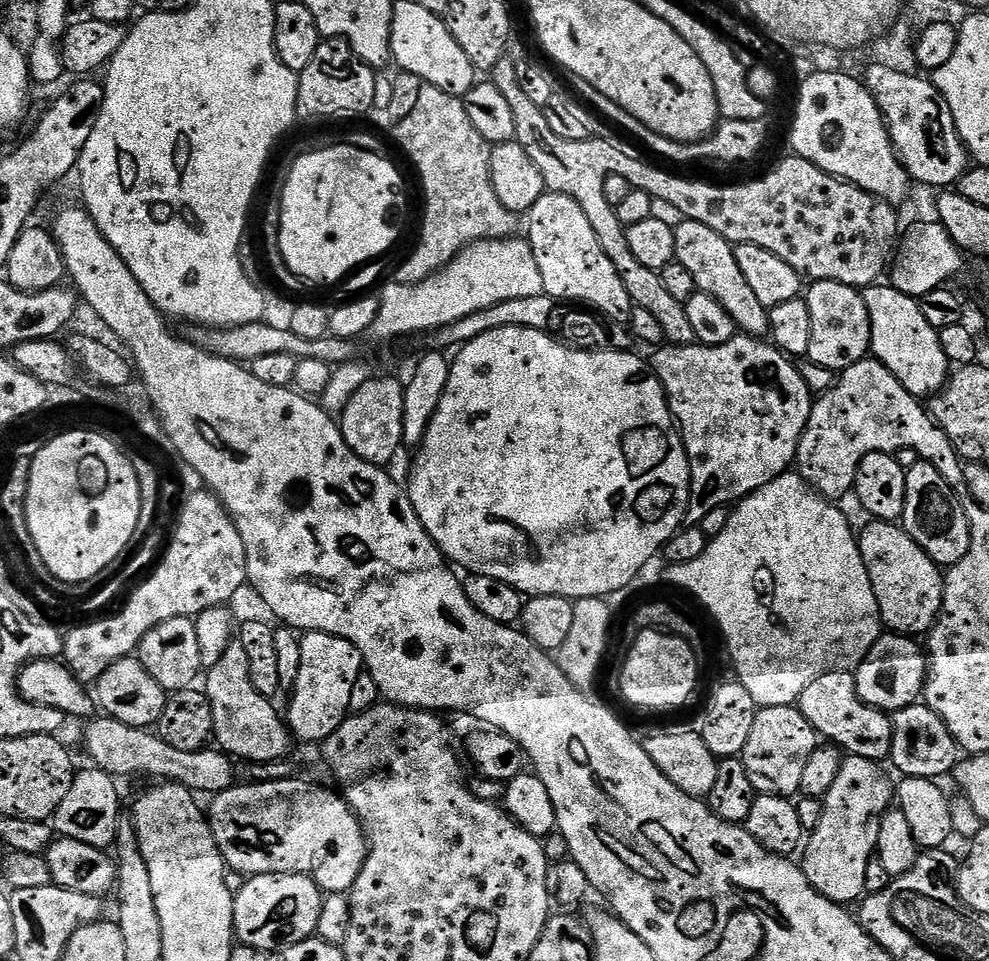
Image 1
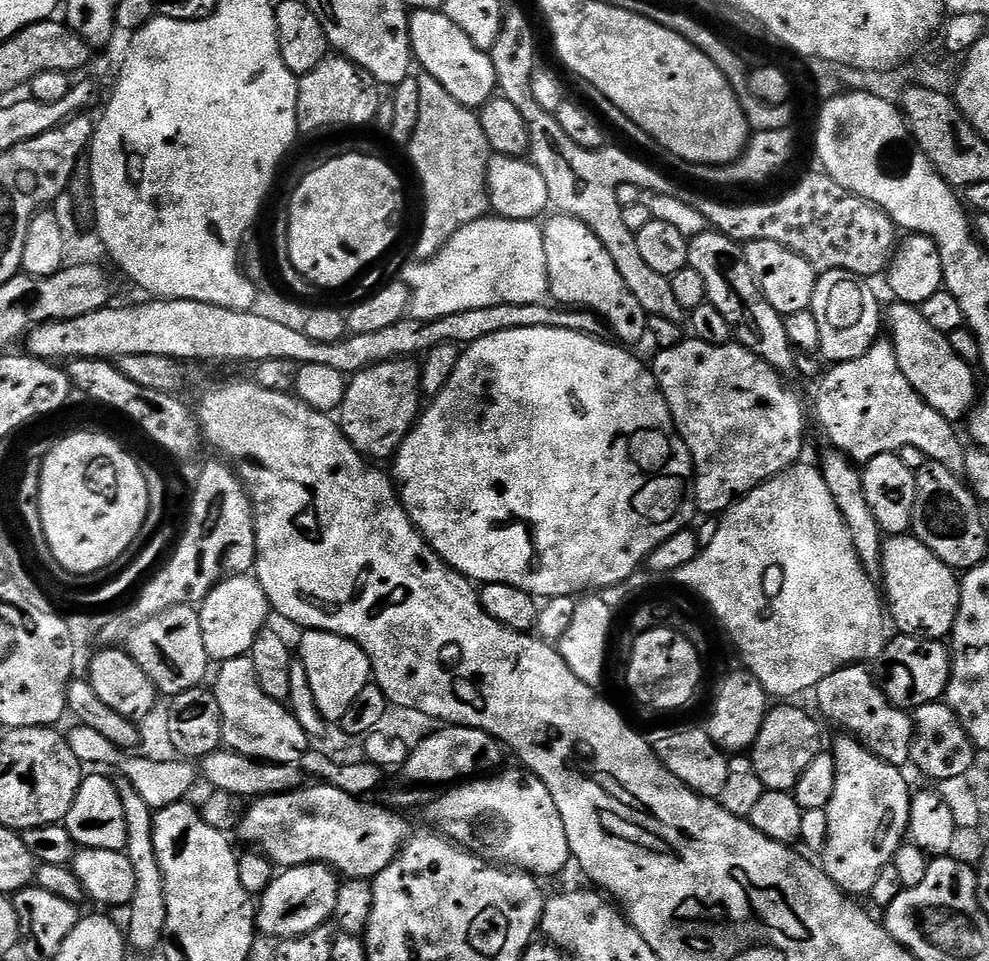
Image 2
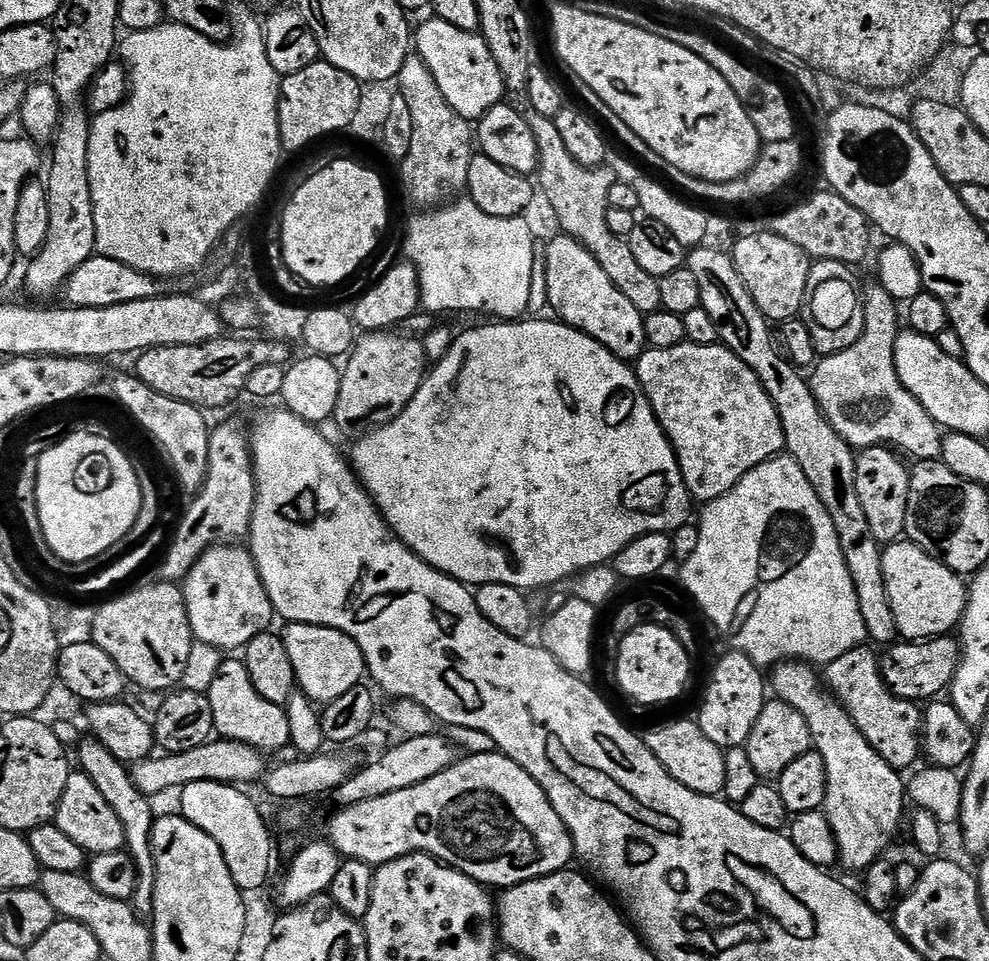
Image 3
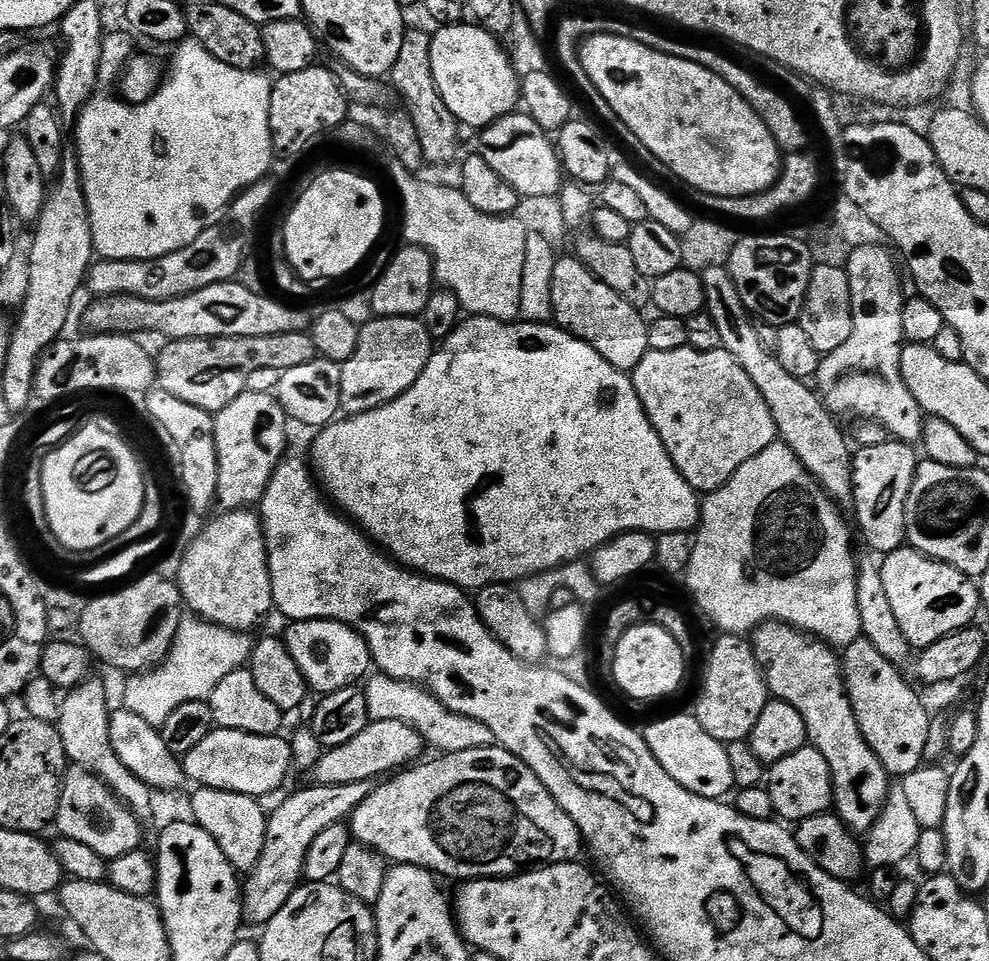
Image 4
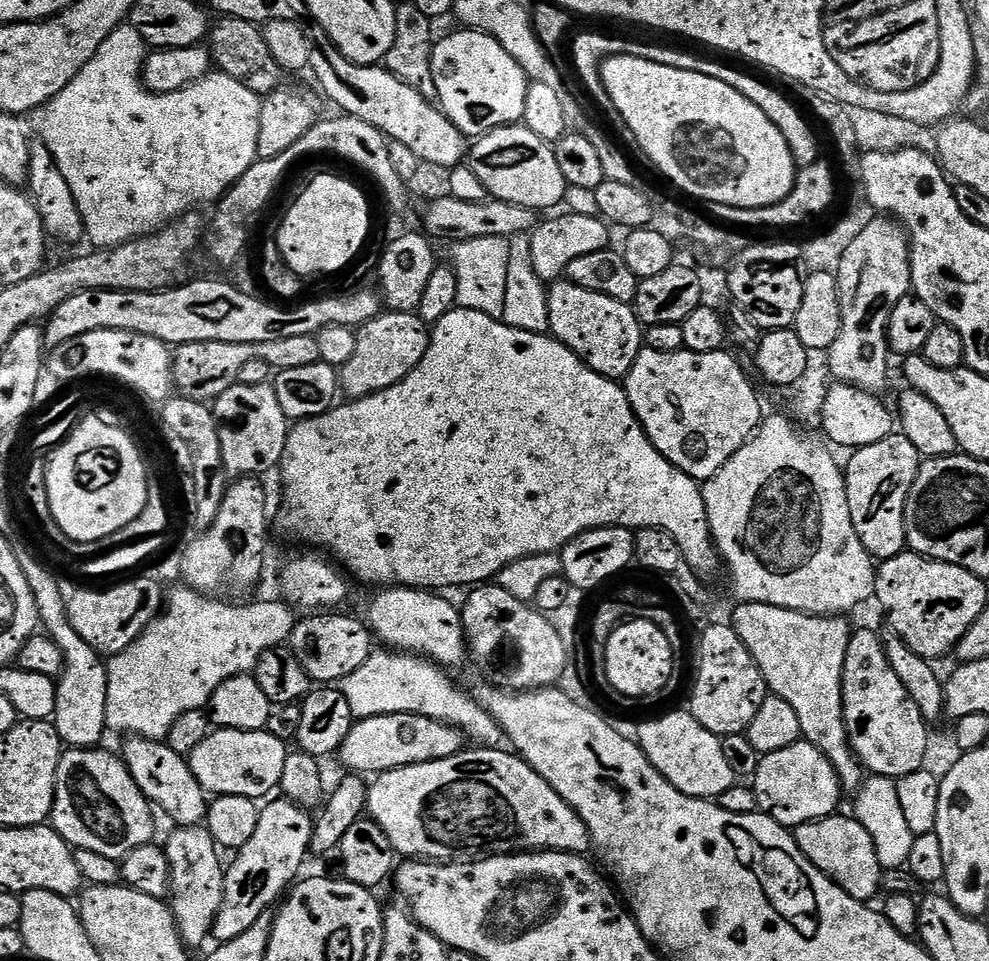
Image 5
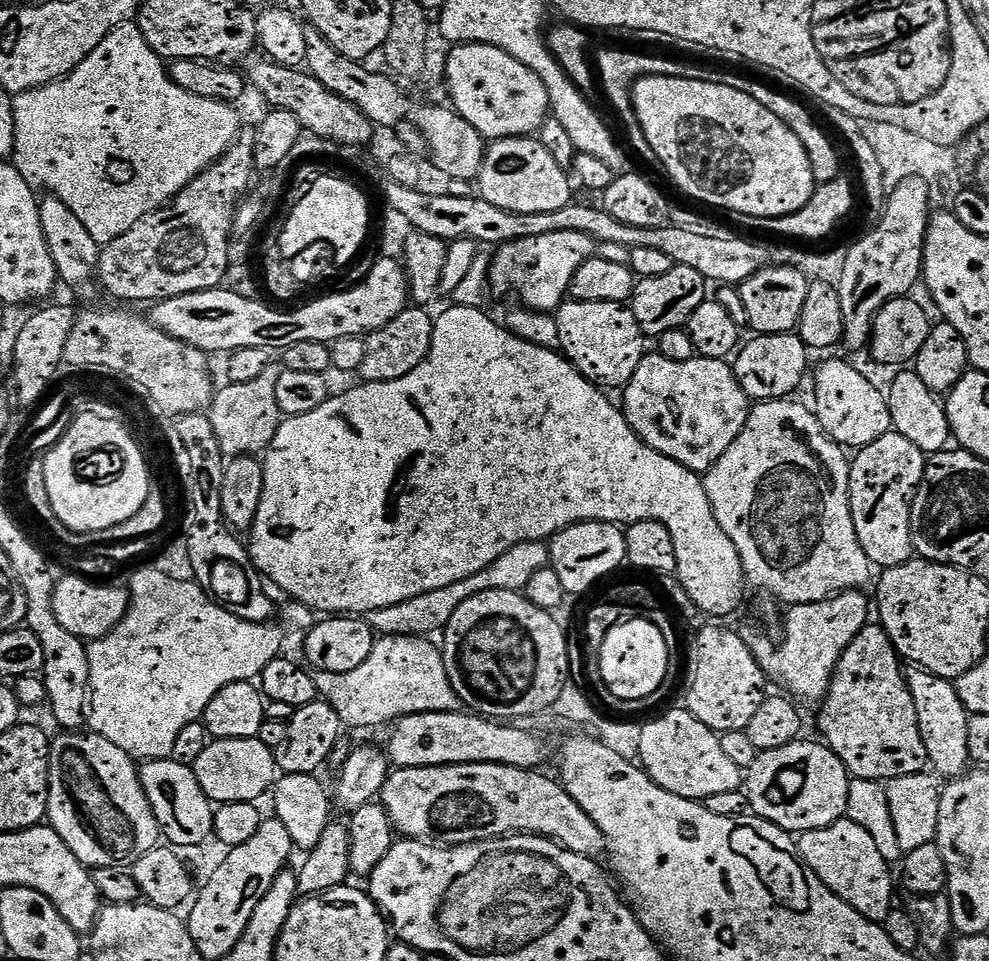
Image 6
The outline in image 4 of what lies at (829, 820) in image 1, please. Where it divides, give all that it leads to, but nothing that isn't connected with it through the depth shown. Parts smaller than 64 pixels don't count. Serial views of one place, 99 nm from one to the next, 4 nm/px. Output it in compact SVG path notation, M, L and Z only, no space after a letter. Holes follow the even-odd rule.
M779 622L760 625L750 643L764 669L769 693L802 714L808 744L817 748L830 766L835 815L851 832L868 834L887 806L890 777L878 762L878 754L862 738L858 718L846 695L841 657L817 636Z

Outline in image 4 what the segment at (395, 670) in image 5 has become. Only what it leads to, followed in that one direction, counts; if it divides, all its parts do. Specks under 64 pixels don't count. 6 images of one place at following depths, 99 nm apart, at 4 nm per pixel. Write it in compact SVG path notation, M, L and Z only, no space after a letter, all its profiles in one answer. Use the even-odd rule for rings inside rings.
M383 674L374 676L362 688L368 707L369 721L393 720L394 722L406 722L422 734L425 745L432 747L433 744L434 747L440 748L436 750L444 754L461 752L462 750L491 748L496 744L494 734L490 734L490 726L486 726L469 716L454 714L449 708L442 706L442 702L438 702L438 698L432 695L427 688L418 684L407 684Z

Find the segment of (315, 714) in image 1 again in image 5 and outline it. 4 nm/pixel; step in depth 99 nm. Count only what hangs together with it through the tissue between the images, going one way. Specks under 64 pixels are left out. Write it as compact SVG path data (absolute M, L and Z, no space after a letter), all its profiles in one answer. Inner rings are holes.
M308 614L292 631L290 651L302 662L306 674L314 682L332 686L344 680L371 658L374 651L374 636L363 619L336 614Z

